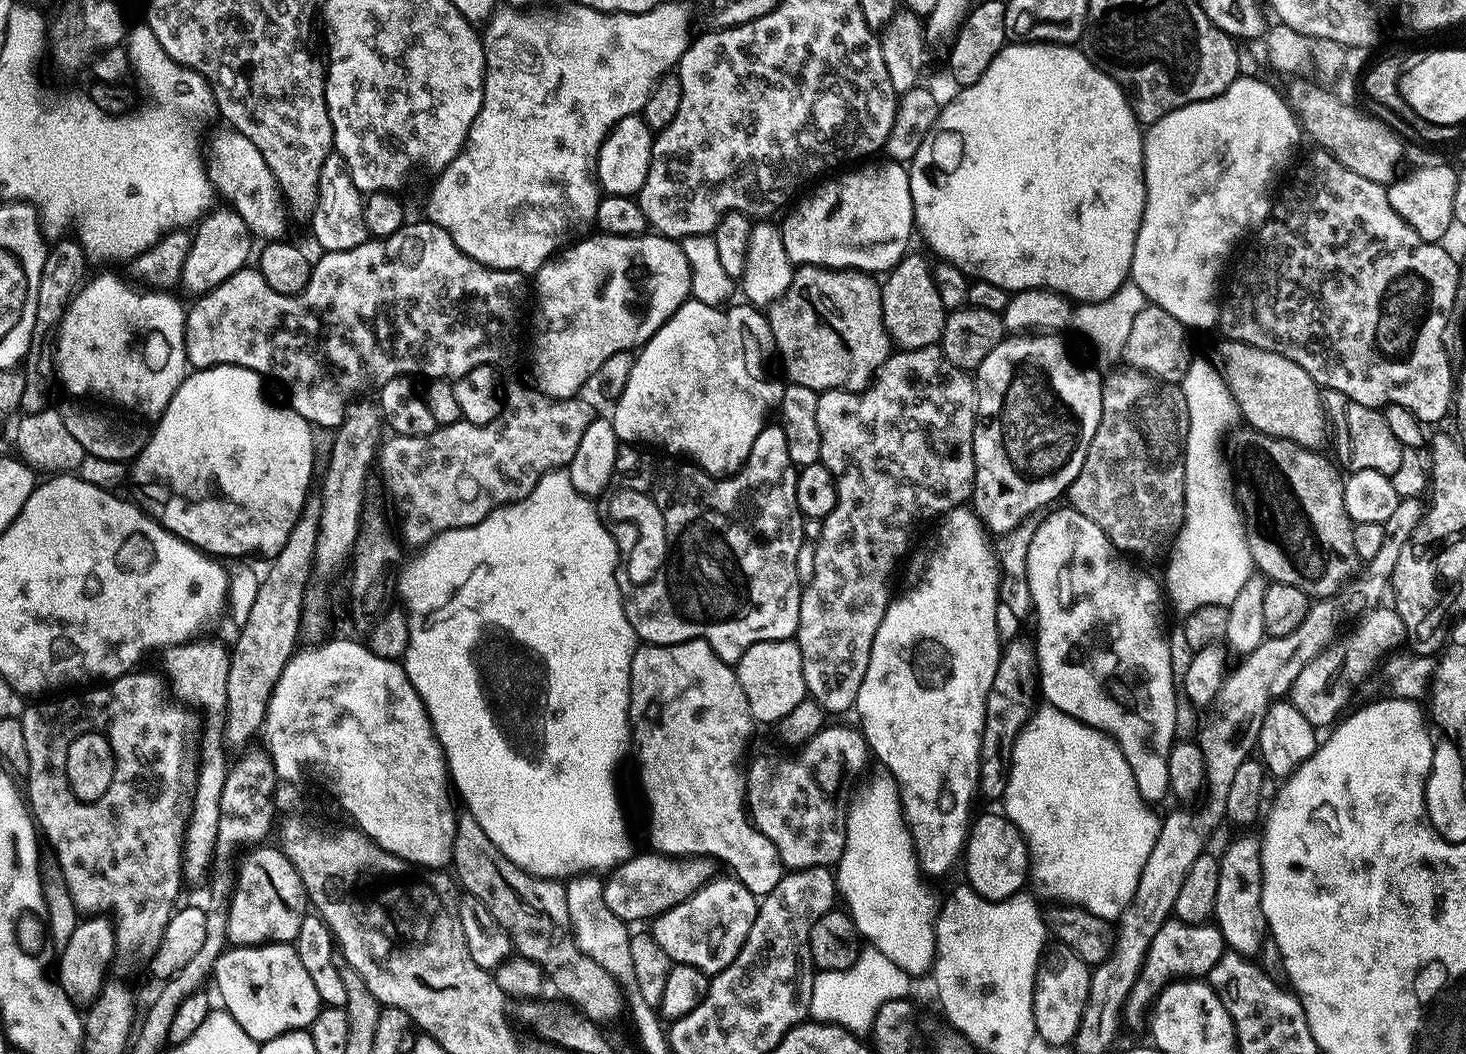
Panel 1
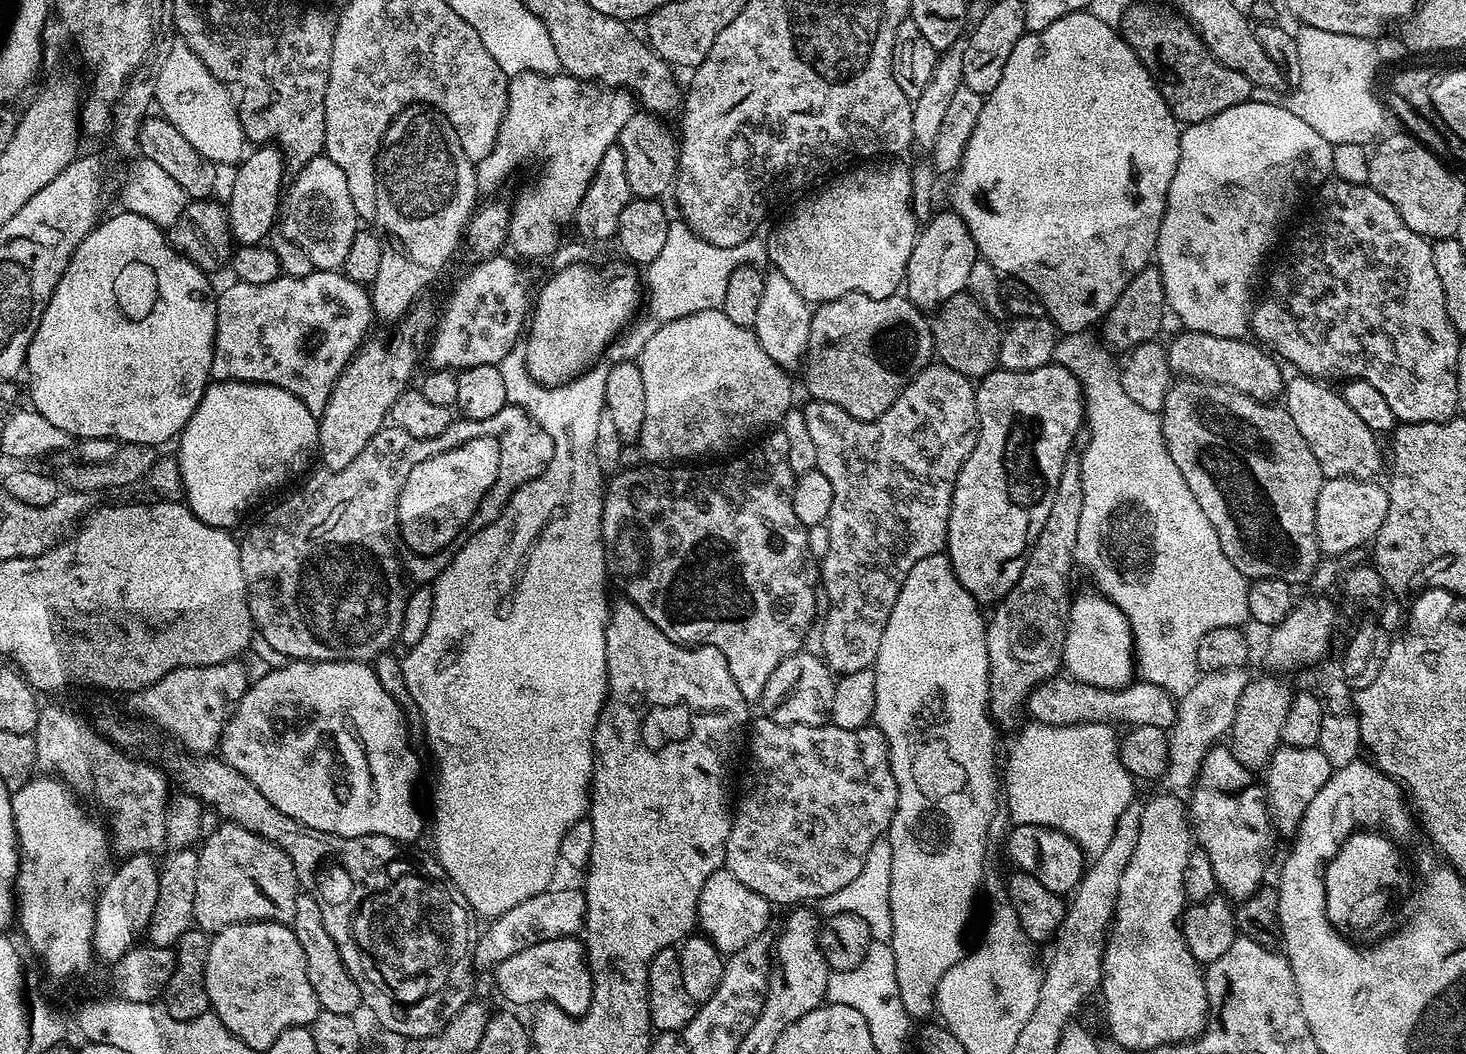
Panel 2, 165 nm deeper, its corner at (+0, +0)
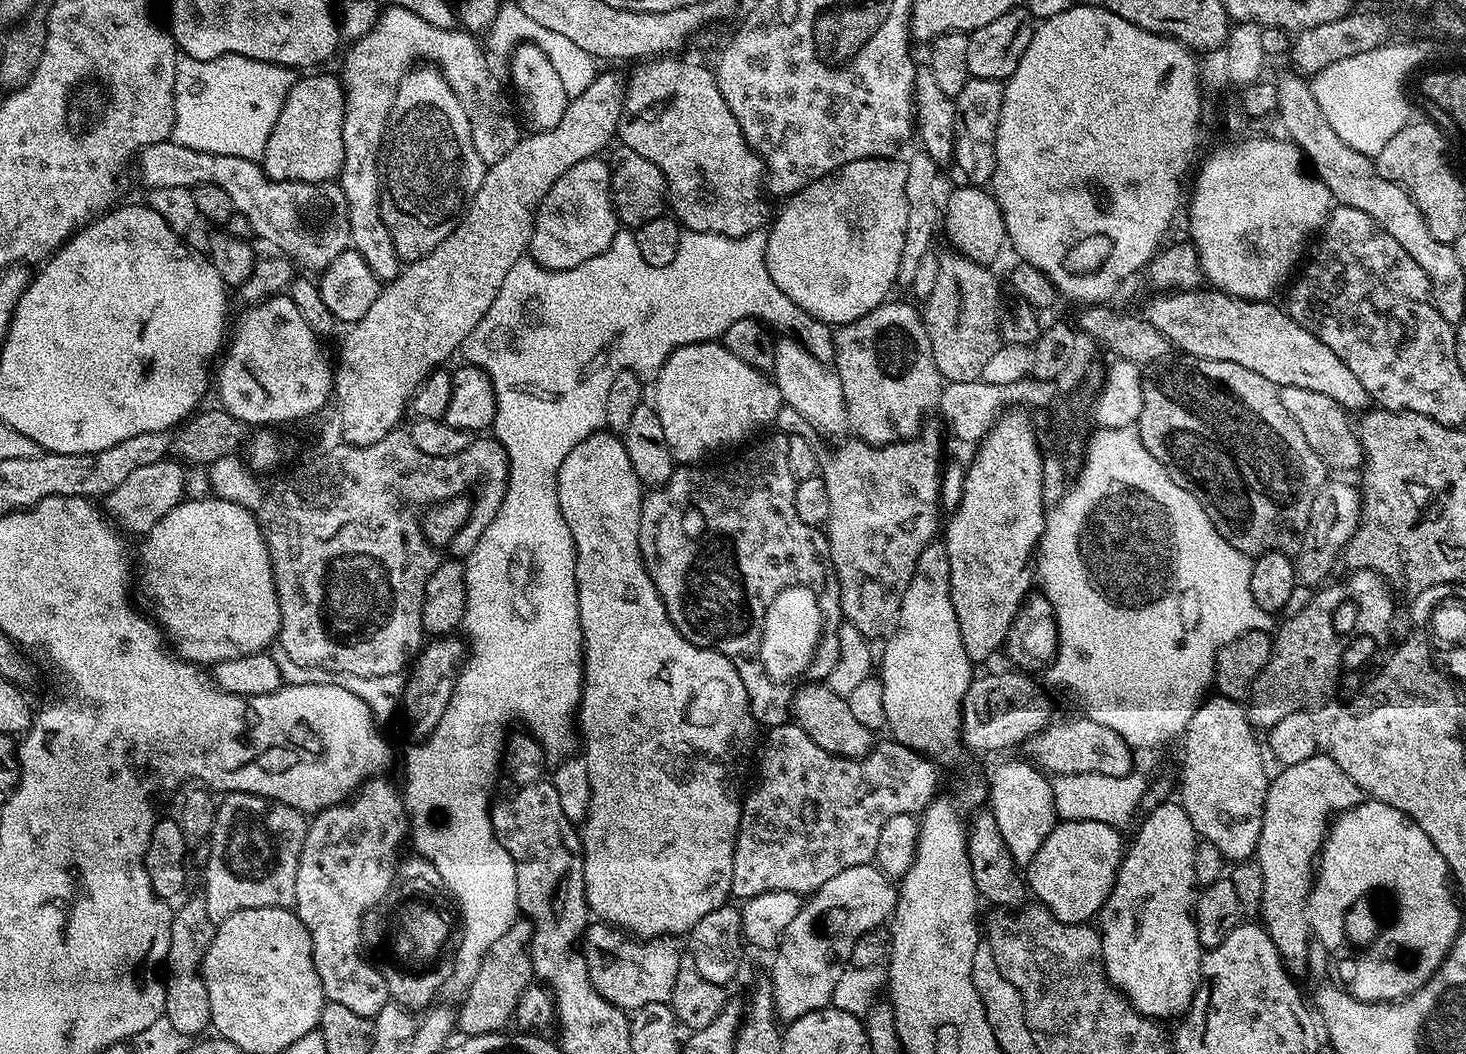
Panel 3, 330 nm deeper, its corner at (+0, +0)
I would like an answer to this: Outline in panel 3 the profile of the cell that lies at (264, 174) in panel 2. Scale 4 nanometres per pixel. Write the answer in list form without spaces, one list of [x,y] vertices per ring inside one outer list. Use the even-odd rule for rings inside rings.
[[[304,74],[286,94],[282,114],[270,130],[262,167],[270,180],[319,178],[335,181],[344,165],[342,122],[344,121],[344,85],[332,76]]]

